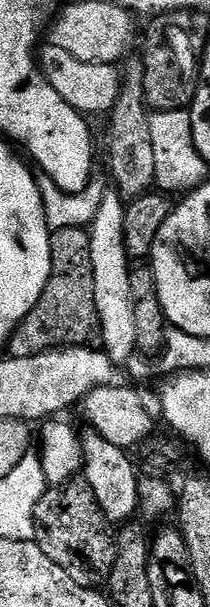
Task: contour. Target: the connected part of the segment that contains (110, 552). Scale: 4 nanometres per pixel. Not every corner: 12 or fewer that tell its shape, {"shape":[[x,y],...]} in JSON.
{"shape":[[93,486],[48,487],[37,542],[65,574],[99,586],[117,532]]}

